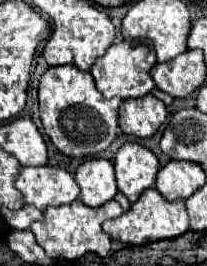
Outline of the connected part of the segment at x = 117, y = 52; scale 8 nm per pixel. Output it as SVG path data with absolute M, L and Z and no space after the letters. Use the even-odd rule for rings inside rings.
M121 41L121 43L113 43L107 49L107 53L95 61L95 65L91 67L91 75L95 79L97 89L105 97L121 97L121 99L143 97L155 87L151 75L149 75L149 71L155 63L157 63L157 59L155 59L153 49L149 45Z

